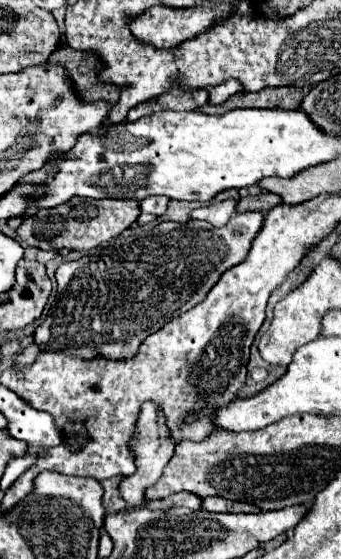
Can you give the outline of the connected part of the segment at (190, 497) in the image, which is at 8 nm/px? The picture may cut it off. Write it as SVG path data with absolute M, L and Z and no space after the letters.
M180 491L180 493L174 493L174 495L166 497L164 503L166 503L168 507L180 505L180 507L188 507L188 509L191 509L192 511L198 511L202 505L202 498L192 493L186 493L186 491Z

